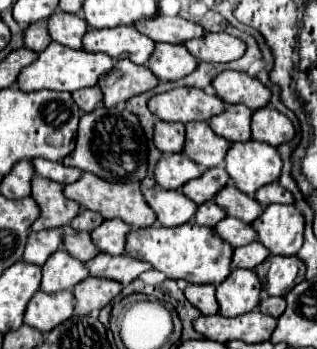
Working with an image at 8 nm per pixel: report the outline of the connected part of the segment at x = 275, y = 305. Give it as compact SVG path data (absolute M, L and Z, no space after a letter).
M262 296L260 306L258 306L260 312L264 312L264 314L268 314L268 316L274 316L274 318L282 316L282 310L284 310L284 308L286 308L284 298L276 298L276 296Z

